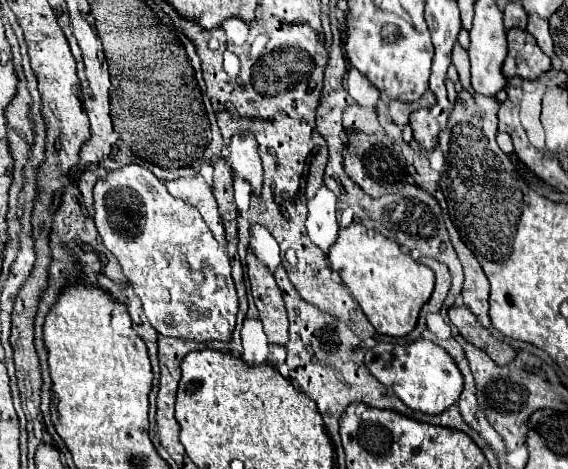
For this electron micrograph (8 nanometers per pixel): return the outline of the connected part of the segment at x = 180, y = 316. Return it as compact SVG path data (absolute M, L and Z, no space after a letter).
M126 165L118 171L108 171L106 179L100 179L94 187L94 221L96 229L108 251L120 261L126 279L130 281L134 293L142 301L142 309L150 321L150 325L166 337L176 337L184 341L230 341L238 297L234 289L234 281L230 275L230 261L226 251L220 249L218 241L210 233L202 215L198 215L196 207L172 197L164 183L160 183L154 173L142 165Z

